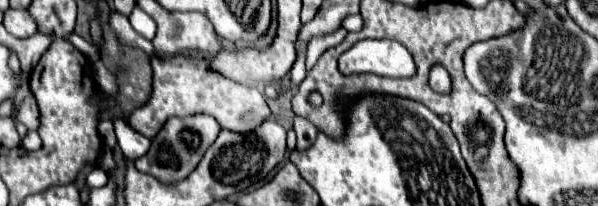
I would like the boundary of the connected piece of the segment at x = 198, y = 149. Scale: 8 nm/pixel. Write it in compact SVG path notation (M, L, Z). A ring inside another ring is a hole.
M207 114L187 116L183 120L169 118L167 124L163 126L163 130L153 138L149 152L145 156L141 156L141 166L137 166L137 170L155 176L163 184L177 184L179 180L185 180L195 170L195 166L199 164L199 160L203 158L203 154L207 152L211 142L217 138L219 130L221 128L219 128L217 120Z

